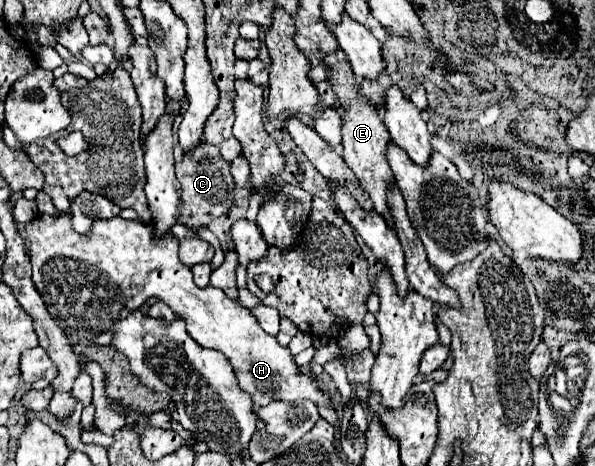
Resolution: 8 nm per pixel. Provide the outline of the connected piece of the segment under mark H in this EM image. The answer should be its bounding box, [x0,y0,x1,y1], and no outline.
[26,213,332,407]

